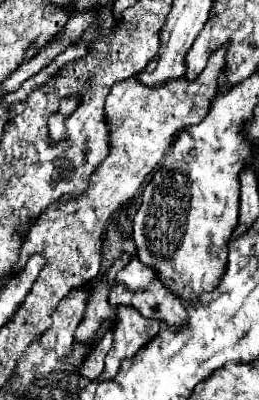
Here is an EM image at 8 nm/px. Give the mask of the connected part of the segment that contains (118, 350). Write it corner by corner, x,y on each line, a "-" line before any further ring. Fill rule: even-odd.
119,305
115,341
105,359
105,371
103,371
101,379
113,379
117,375
119,363
123,359
135,355
135,351
139,351
139,347
143,347
143,343
147,343
147,339
153,339
157,333
159,333
157,319
143,317
135,307

